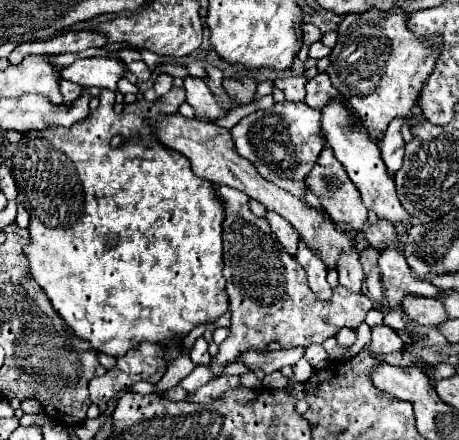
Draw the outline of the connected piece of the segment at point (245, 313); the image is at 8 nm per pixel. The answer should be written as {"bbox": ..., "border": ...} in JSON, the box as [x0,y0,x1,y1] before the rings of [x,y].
{"bbox":[211,187,373,375],"border":[[[215,187],[215,195],[219,197],[225,219],[223,219],[223,261],[225,269],[223,275],[227,279],[225,293],[229,297],[231,309],[231,333],[219,345],[219,353],[213,357],[211,367],[215,375],[223,373],[225,363],[235,361],[243,351],[257,349],[257,351],[275,351],[275,349],[291,349],[291,347],[307,347],[311,343],[323,343],[327,337],[333,337],[341,327],[357,329],[359,323],[365,319],[367,311],[373,309],[373,301],[367,295],[357,295],[347,291],[345,287],[333,289],[333,297],[329,301],[321,301],[307,285],[305,269],[277,243],[275,235],[267,219],[259,219],[249,209],[249,197],[231,187]]]}

